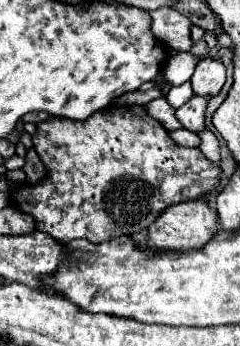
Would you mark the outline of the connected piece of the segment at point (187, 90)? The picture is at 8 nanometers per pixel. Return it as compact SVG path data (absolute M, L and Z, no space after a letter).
M184 83L184 85L178 85L178 87L172 87L170 89L170 93L168 93L168 103L170 103L170 107L174 107L174 109L178 109L180 105L184 105L190 97L194 95L194 91L192 91L192 87L190 87L190 83Z

